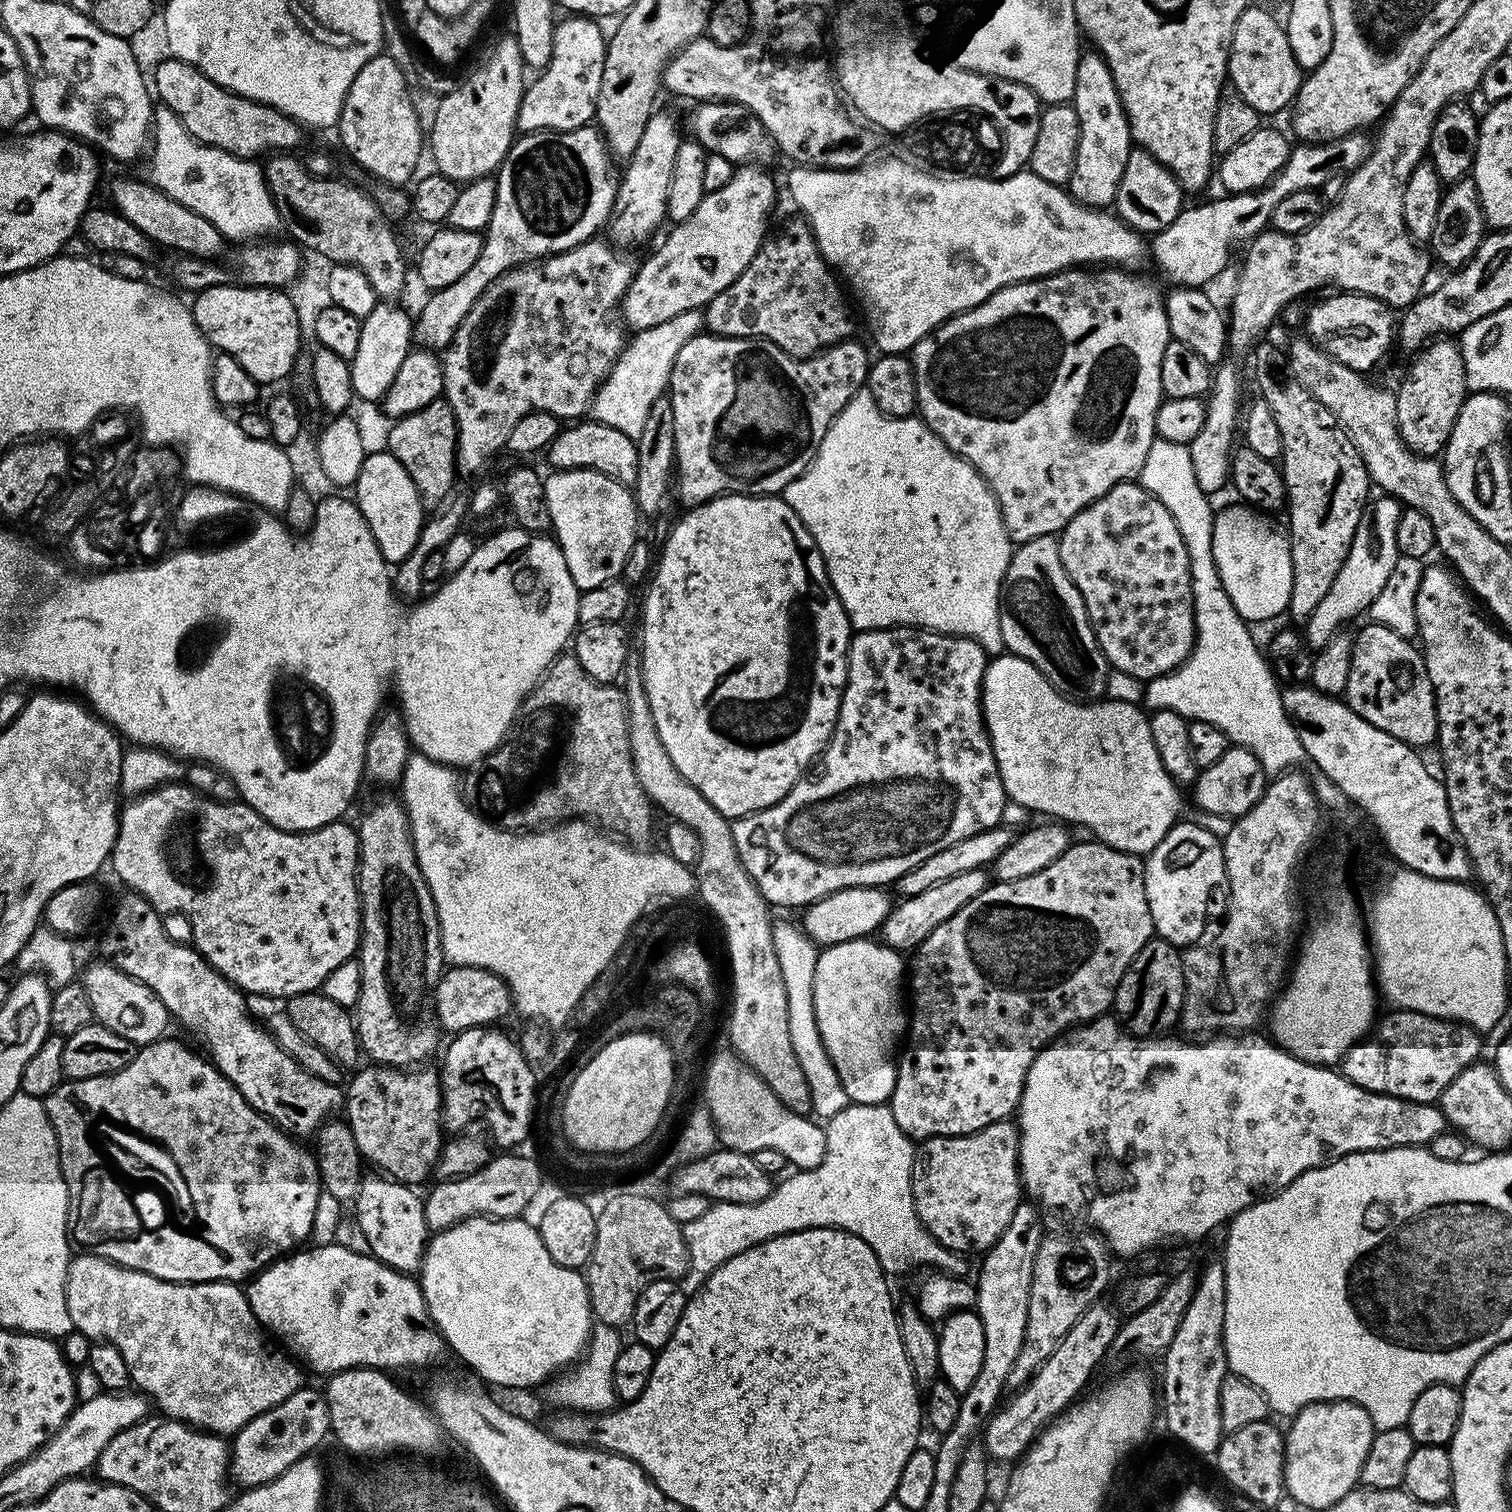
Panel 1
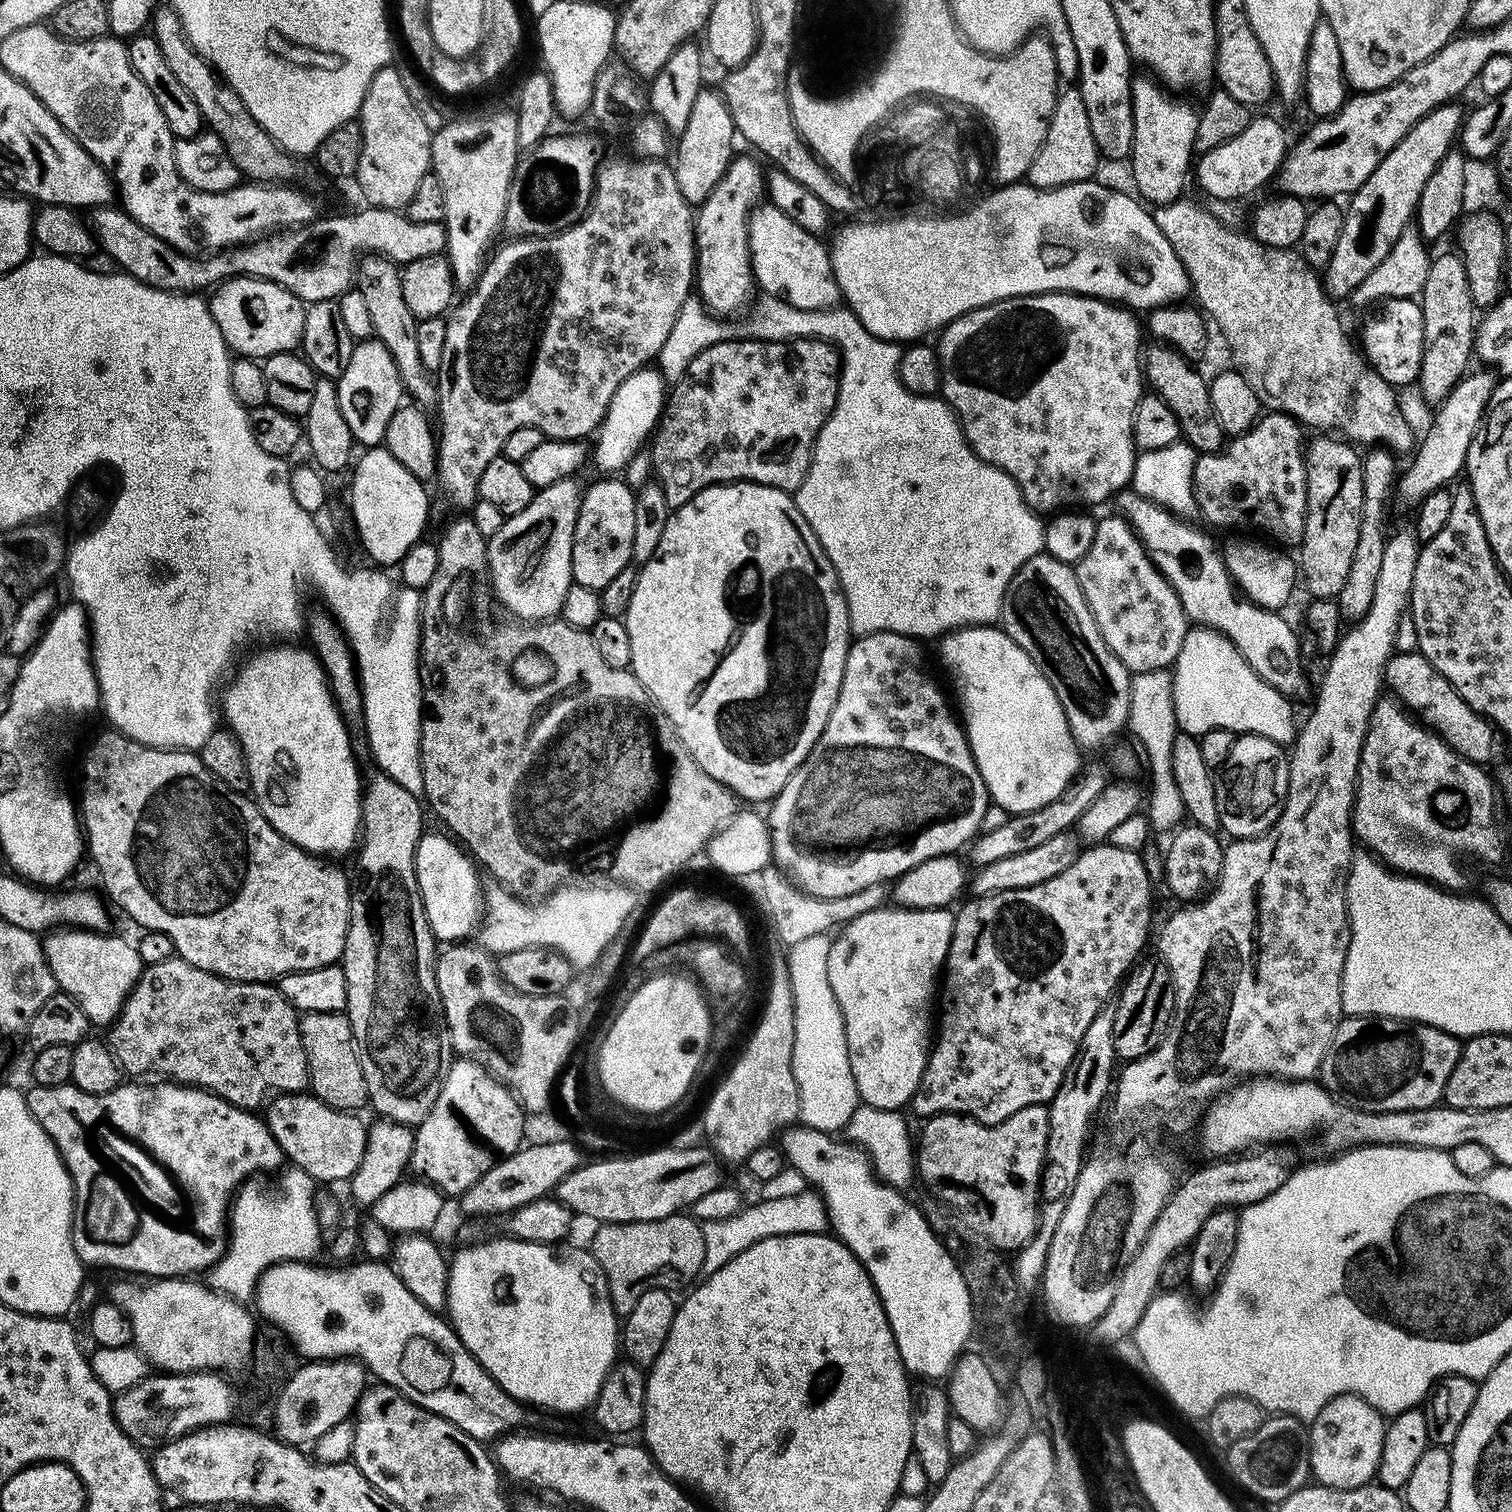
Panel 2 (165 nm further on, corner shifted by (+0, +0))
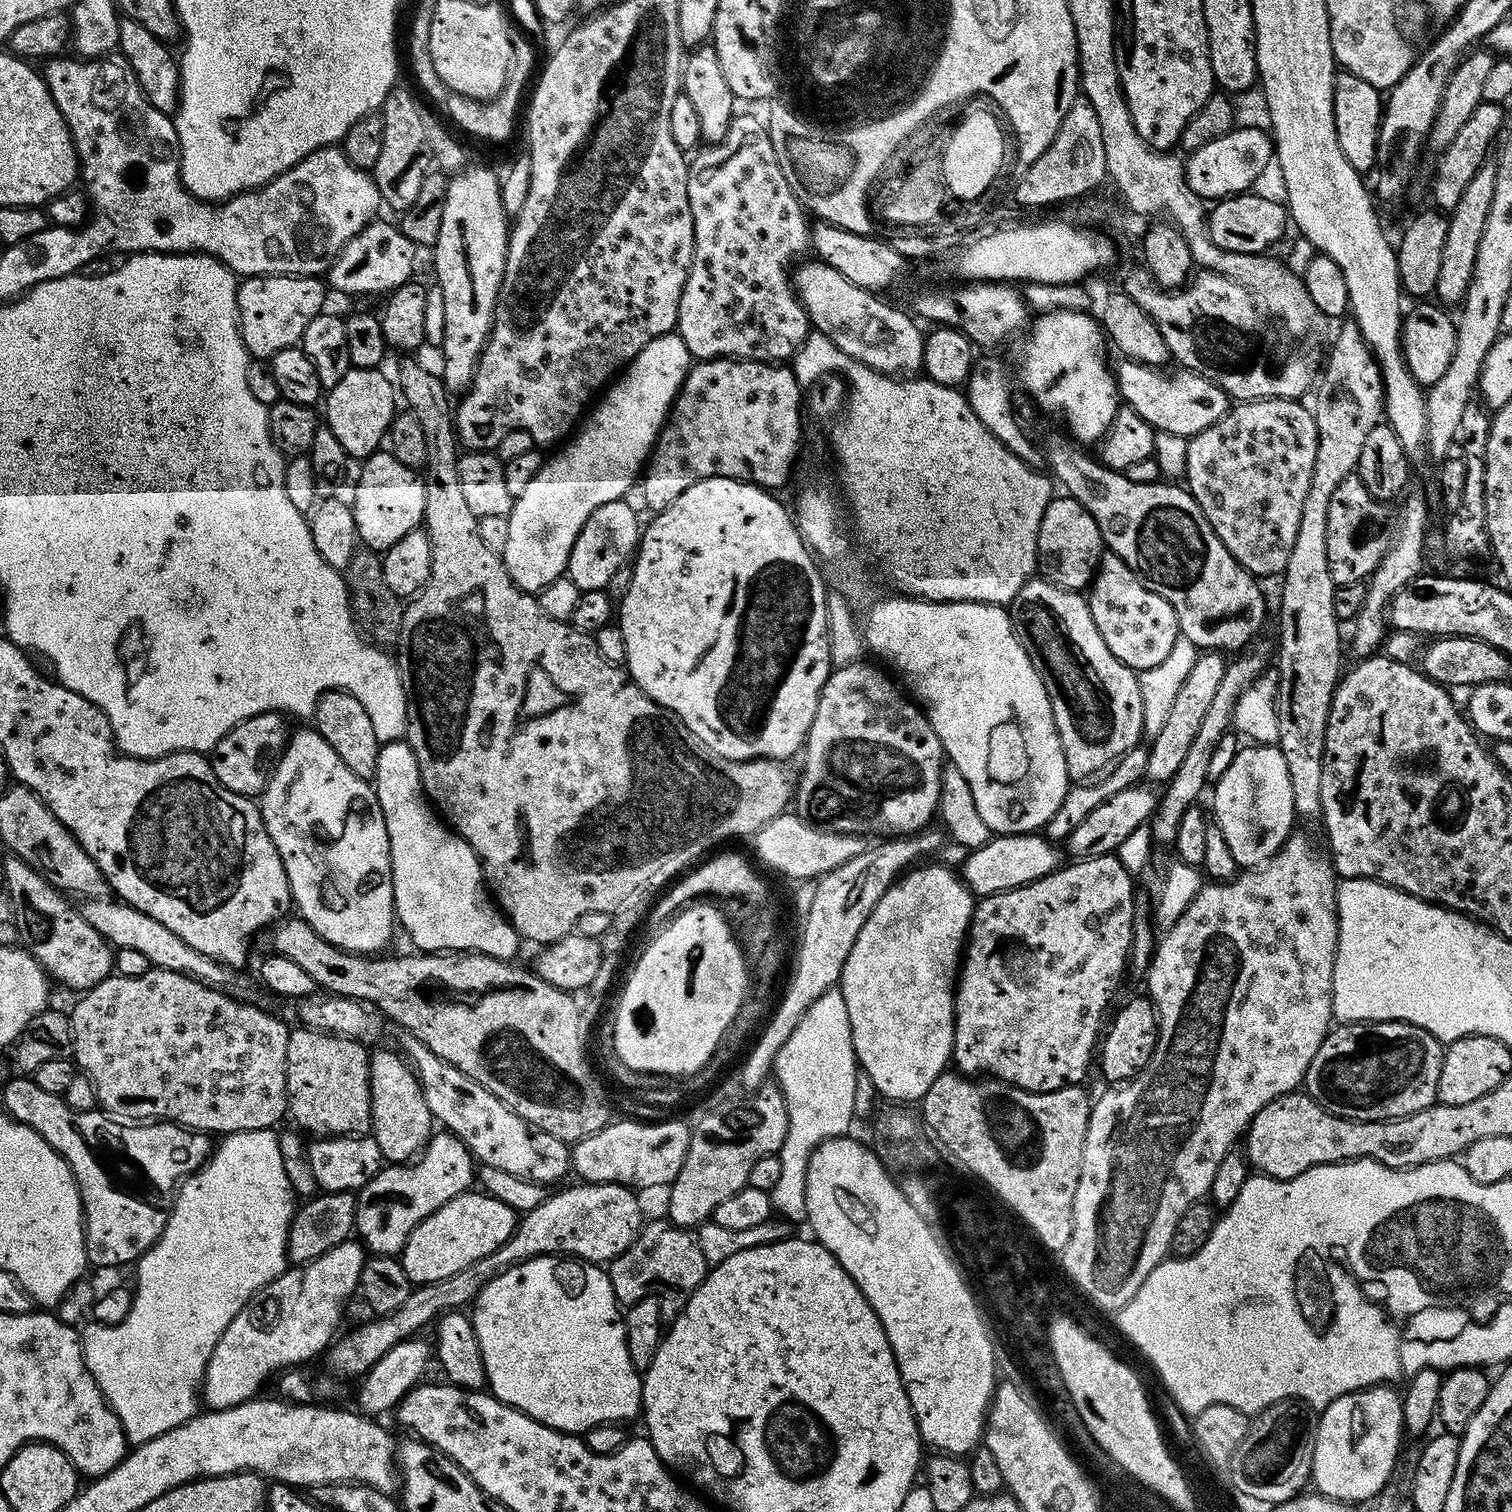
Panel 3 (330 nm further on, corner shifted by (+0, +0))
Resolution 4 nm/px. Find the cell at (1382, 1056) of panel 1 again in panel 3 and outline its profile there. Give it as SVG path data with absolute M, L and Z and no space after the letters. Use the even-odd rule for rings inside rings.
M1402 1020L1344 1022L1333 1027L1304 1075L1303 1087L1328 1112L1351 1120L1393 1120L1426 1110L1437 1103L1438 1074L1442 1074L1445 1045L1425 1028Z

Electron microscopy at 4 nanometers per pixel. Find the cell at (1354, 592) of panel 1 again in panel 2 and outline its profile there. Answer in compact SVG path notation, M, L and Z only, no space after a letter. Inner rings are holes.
M1469 371L1463 380L1459 380L1453 386L1448 397L1440 401L1435 409L1436 417L1433 418L1432 425L1429 426L1428 433L1424 436L1424 441L1421 444L1419 441L1418 447L1411 457L1411 459L1413 458L1412 465L1405 472L1403 469L1399 473L1399 499L1401 496L1404 500L1418 502L1426 494L1451 485L1457 479L1455 476L1459 472L1461 475L1465 471L1464 463L1468 457L1470 442L1474 438L1481 420L1484 419L1484 411L1498 383L1497 377L1491 371L1488 372Z

